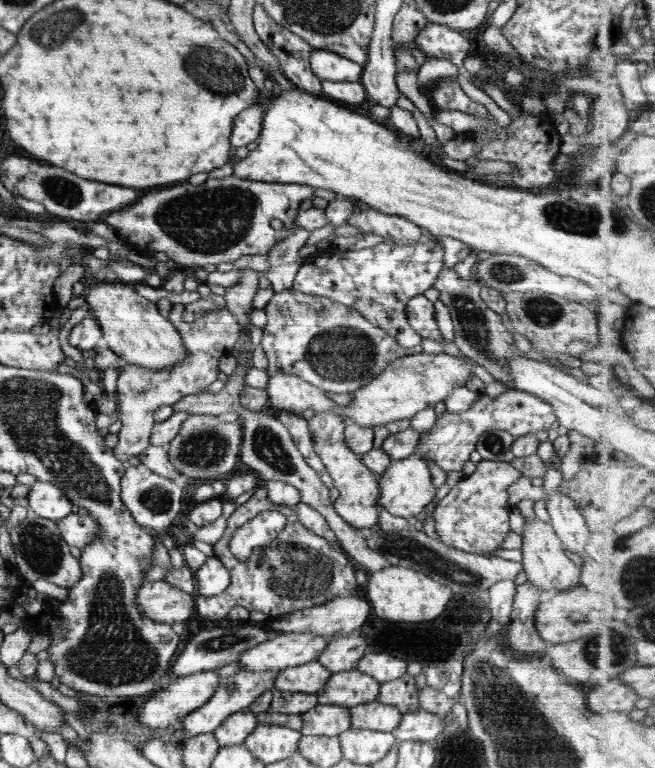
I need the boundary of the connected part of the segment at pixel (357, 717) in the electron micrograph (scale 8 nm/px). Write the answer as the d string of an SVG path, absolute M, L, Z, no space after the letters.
M372 701L349 708L351 727L355 729L392 732L399 726L402 713L395 706Z

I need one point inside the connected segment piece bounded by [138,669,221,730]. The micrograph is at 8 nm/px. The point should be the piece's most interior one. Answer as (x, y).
(183, 695)

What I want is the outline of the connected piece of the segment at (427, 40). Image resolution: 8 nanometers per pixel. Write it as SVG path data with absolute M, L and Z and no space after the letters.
M428 23L414 40L418 52L424 52L426 58L440 58L452 62L456 68L462 66L464 58L469 56L472 44L464 38L463 32L447 27Z

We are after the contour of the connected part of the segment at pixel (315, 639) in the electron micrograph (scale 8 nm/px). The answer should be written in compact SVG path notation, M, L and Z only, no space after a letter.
M310 632L279 634L242 653L239 660L235 661L244 666L242 671L281 671L317 661L330 643L330 638L316 636Z

